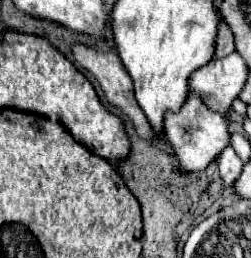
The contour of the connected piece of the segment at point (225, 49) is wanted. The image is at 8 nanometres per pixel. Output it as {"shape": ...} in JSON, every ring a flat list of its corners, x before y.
{"shape":[[219,23,219,31,217,31,217,39,215,39,215,55,213,59,221,59,229,53,235,51,235,45,233,45,233,35,229,31,229,27,225,23]]}

